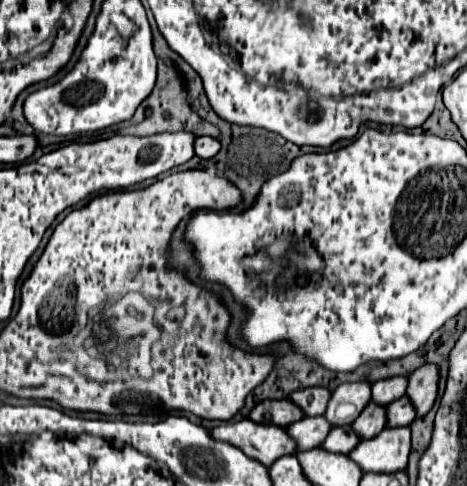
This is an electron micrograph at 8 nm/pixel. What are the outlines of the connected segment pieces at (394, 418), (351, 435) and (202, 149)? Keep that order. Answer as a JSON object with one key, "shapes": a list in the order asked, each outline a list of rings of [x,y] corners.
{"shapes":[[[[407,395],[387,405],[387,427],[405,427],[411,425],[417,417],[417,411],[413,409],[413,403]]],[[[345,425],[345,427],[333,427],[321,447],[327,451],[333,451],[333,453],[347,455],[357,447],[359,441],[361,441],[361,437],[351,429],[351,425]]],[[[197,137],[195,141],[195,153],[201,159],[211,159],[219,153],[221,149],[221,141],[215,137]]]]}

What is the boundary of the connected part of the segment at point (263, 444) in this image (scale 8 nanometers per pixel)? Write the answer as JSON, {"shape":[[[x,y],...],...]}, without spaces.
{"shape":[[[243,419],[239,423],[223,423],[211,431],[211,435],[219,441],[227,441],[239,447],[247,457],[257,459],[265,467],[273,465],[277,457],[295,455],[297,445],[293,437],[285,433],[283,427],[253,423],[251,419]]]}

